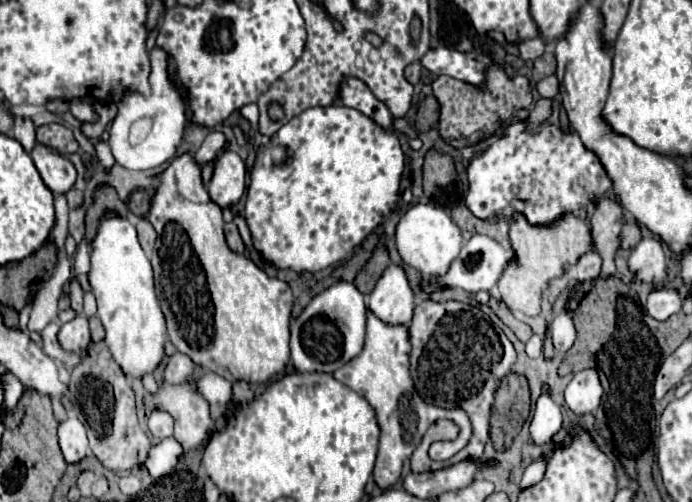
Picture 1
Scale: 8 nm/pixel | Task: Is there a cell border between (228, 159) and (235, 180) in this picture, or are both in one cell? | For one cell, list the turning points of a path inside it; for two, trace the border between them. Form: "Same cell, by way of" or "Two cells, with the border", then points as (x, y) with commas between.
Same cell, by way of (230, 173)

